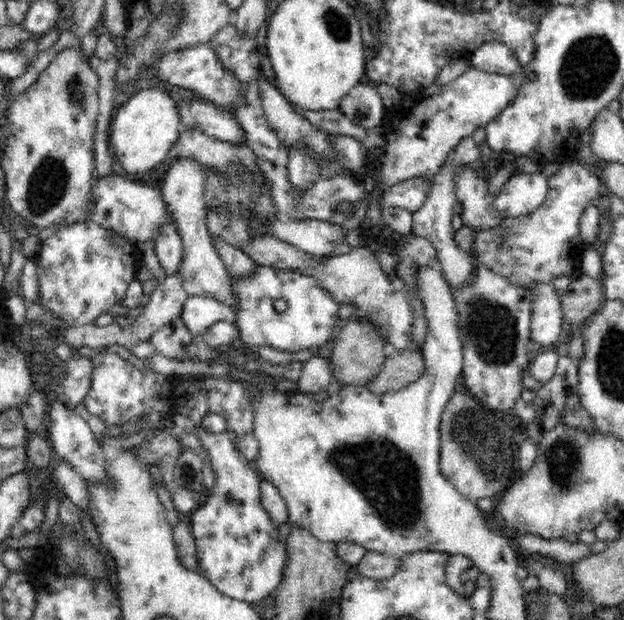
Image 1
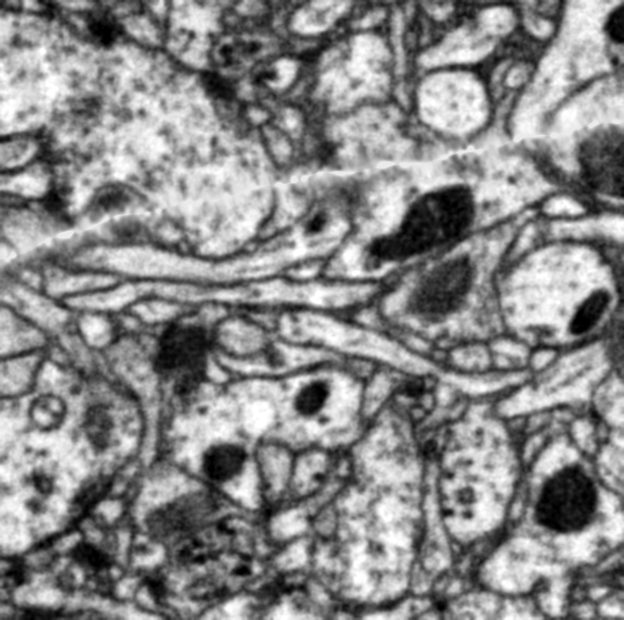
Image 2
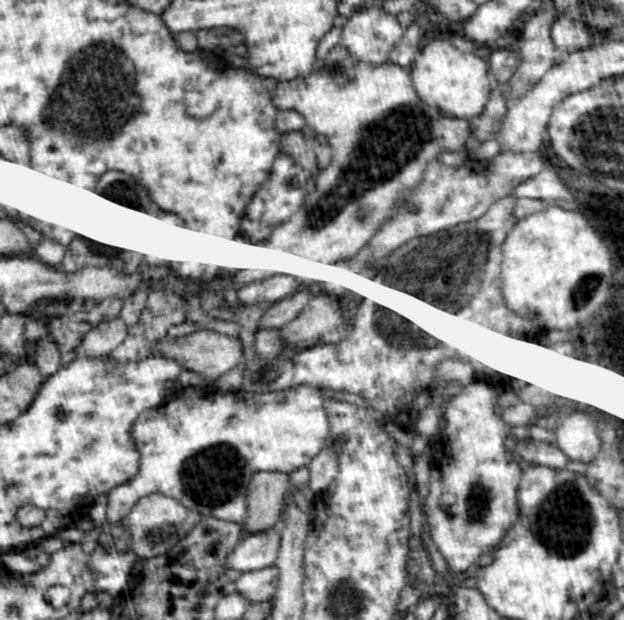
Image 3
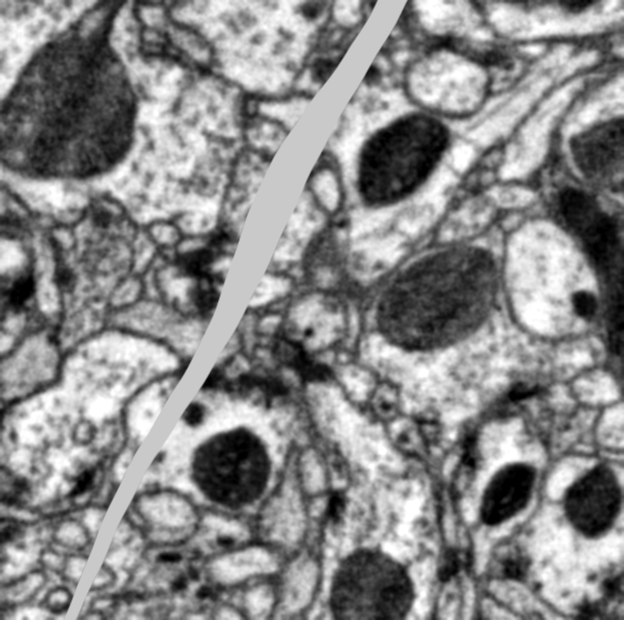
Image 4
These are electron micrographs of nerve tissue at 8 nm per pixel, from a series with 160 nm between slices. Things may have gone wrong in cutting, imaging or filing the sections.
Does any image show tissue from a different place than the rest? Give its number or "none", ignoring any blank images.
none

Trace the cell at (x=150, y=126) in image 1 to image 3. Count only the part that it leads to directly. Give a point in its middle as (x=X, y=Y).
(x=458, y=85)

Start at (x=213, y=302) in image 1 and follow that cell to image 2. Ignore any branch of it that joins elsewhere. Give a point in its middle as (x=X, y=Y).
(x=294, y=196)

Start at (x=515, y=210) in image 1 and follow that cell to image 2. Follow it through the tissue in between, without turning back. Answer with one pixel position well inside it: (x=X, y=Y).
(x=480, y=465)

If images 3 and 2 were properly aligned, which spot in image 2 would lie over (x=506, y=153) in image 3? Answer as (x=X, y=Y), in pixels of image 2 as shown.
(x=507, y=161)

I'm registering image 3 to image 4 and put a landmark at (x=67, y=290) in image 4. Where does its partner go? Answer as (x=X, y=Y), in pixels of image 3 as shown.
(x=60, y=314)

